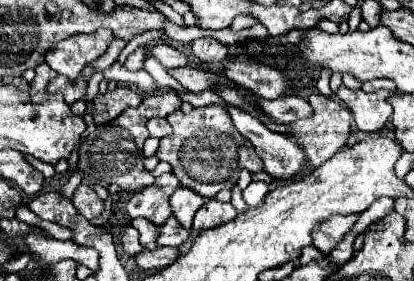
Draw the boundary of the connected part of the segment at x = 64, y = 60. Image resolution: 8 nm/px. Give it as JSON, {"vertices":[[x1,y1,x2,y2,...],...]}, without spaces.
{"vertices":[[99,28,93,34,75,34,53,44,53,48,45,54,45,62,55,72,75,82,81,70,101,58,113,40,115,36,109,28]]}

